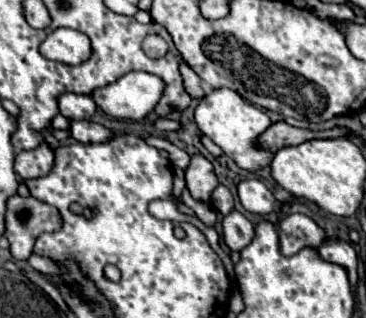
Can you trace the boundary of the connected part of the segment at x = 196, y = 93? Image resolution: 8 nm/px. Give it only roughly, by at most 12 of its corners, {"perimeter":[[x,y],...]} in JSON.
{"perimeter":[[180,65],[184,89],[192,99],[202,99],[202,79],[186,65]]}

